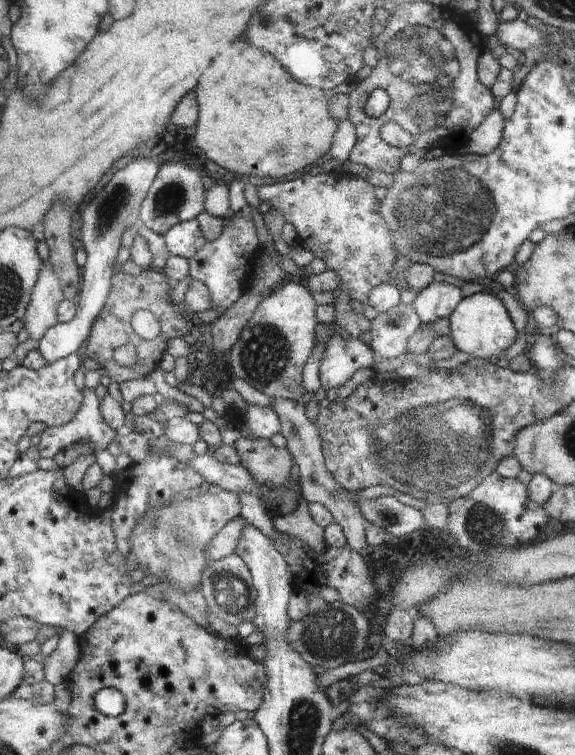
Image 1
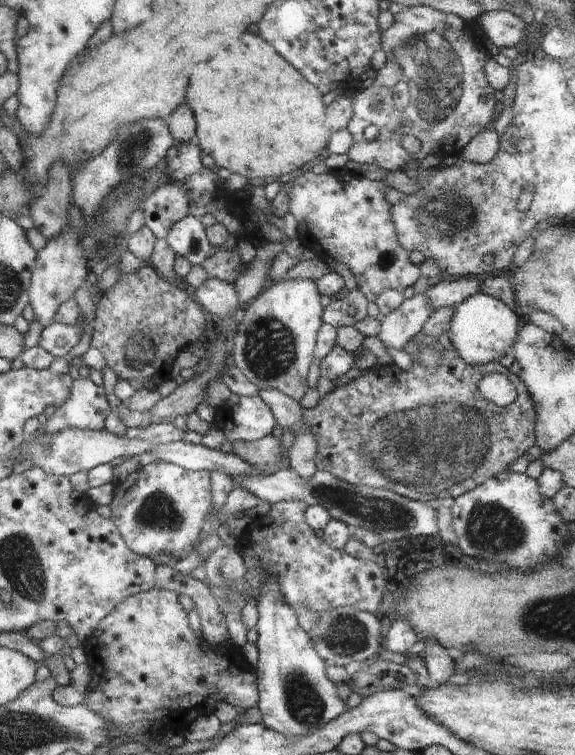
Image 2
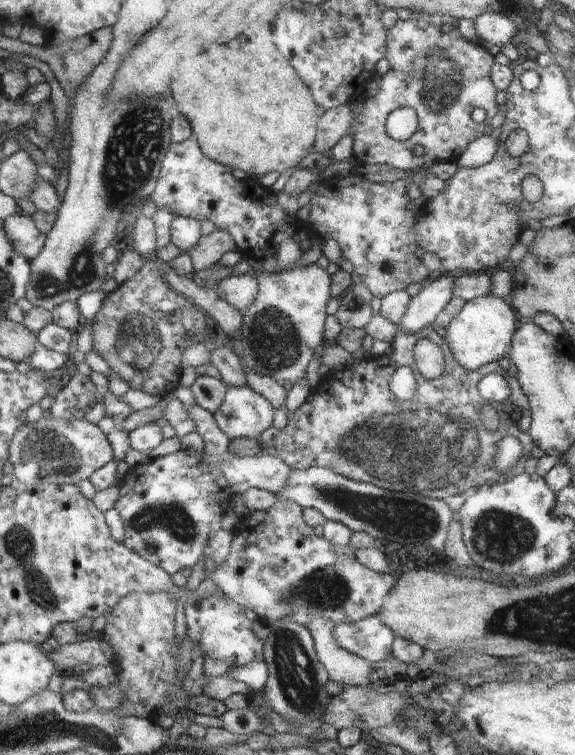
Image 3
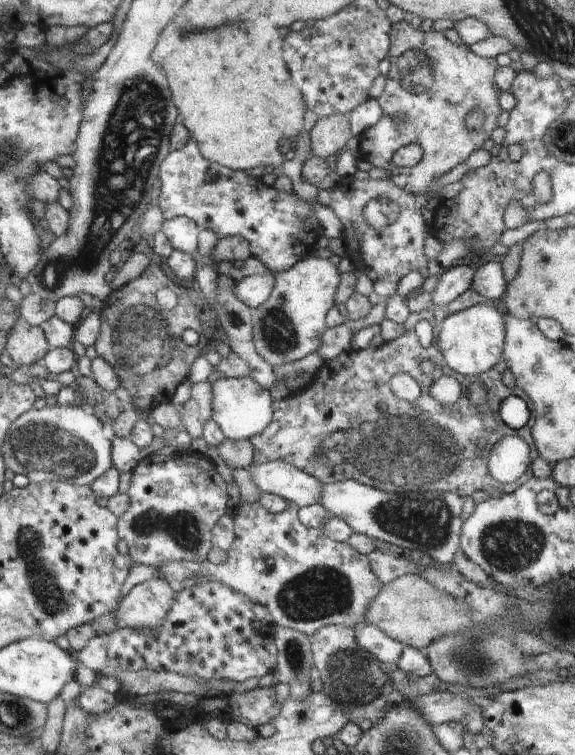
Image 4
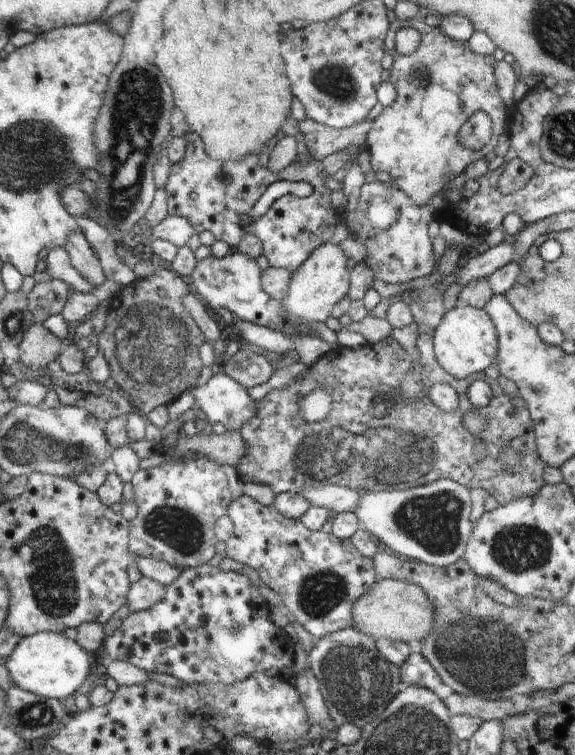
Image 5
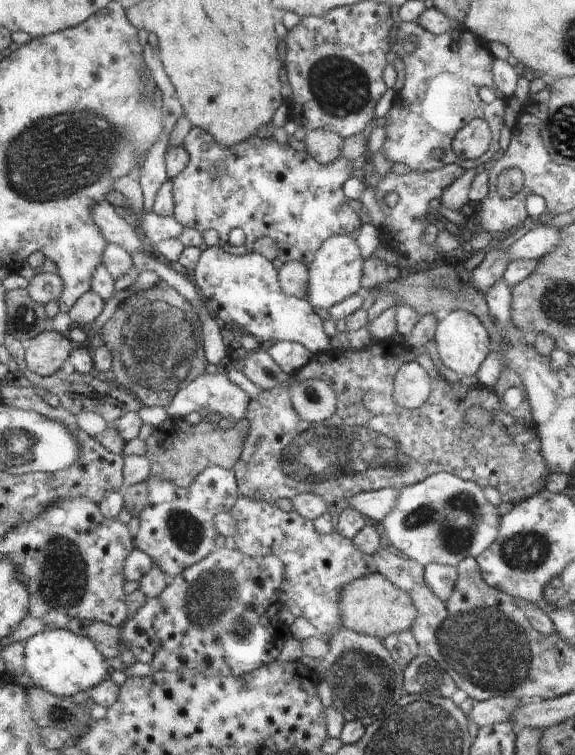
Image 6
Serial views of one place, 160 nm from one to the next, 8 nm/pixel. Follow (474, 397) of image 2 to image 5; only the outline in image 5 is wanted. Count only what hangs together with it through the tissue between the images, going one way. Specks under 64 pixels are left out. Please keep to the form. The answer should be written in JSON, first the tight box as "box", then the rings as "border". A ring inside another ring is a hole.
{"box":[235,326,547,505],"border":[[[419,326],[419,335],[416,343],[421,359],[421,381],[423,382],[423,397],[414,405],[403,403],[399,395],[399,382],[401,376],[413,368],[413,360],[408,351],[392,336],[383,341],[367,343],[357,349],[338,347],[331,349],[321,356],[314,364],[308,365],[306,372],[295,381],[286,386],[270,390],[255,406],[255,415],[246,419],[240,432],[245,440],[246,452],[241,462],[235,466],[237,475],[243,483],[258,482],[269,485],[276,493],[296,493],[300,486],[306,484],[306,479],[311,477],[316,482],[328,482],[336,484],[336,436],[338,436],[338,484],[367,491],[403,491],[417,486],[432,483],[433,480],[450,477],[468,488],[483,488],[490,496],[496,499],[500,505],[534,496],[545,484],[543,474],[547,464],[540,460],[539,452],[536,452],[535,432],[533,422],[529,417],[529,410],[525,408],[521,397],[509,397],[498,384],[498,380],[479,372],[465,379],[454,378],[442,368],[435,357],[433,349],[433,334],[435,330],[427,326]],[[478,379],[484,381],[492,389],[493,395],[485,407],[478,408],[480,414],[486,415],[490,422],[487,429],[479,438],[486,447],[486,456],[482,460],[473,459],[472,447],[474,436],[463,427],[463,416],[470,410],[470,400],[467,388],[472,381]],[[444,383],[455,388],[459,396],[459,405],[455,411],[446,412],[433,405],[427,397],[427,390],[433,384]],[[316,387],[324,387],[332,397],[332,410],[329,415],[320,422],[307,421],[301,415],[301,400],[304,395],[312,392]],[[507,447],[513,447],[521,456],[519,465],[514,468],[506,468],[502,472],[504,476],[492,476],[492,468],[488,467],[491,459],[501,458]]]}

